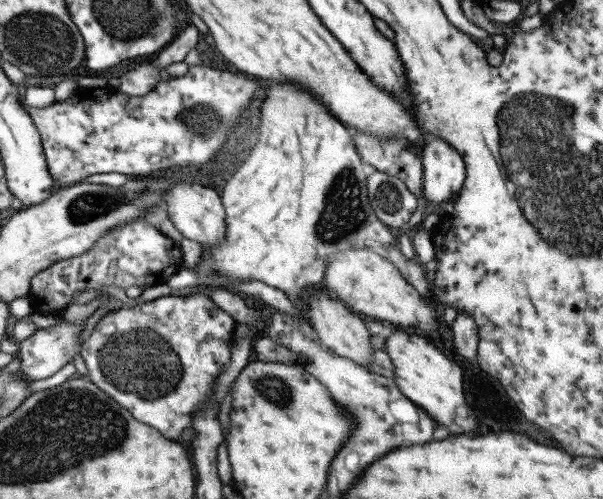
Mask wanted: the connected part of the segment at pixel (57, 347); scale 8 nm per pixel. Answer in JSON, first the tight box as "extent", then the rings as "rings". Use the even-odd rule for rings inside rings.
{"extent":[18,319,83,381],"rings":[[[61,319],[58,325],[49,328],[37,329],[28,339],[20,342],[18,351],[19,357],[22,359],[22,364],[19,370],[21,376],[29,381],[39,381],[39,379],[47,379],[55,375],[57,371],[61,371],[67,363],[73,363],[77,346],[81,343],[81,331],[83,324],[69,323],[65,319]]]}

